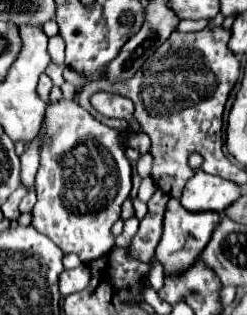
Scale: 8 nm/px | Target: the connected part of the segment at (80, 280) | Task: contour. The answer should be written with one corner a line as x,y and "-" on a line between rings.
81,264
73,270
63,270
59,276
59,288
61,288
61,296
69,296
73,292
81,292
85,286
89,284
89,272
87,266

